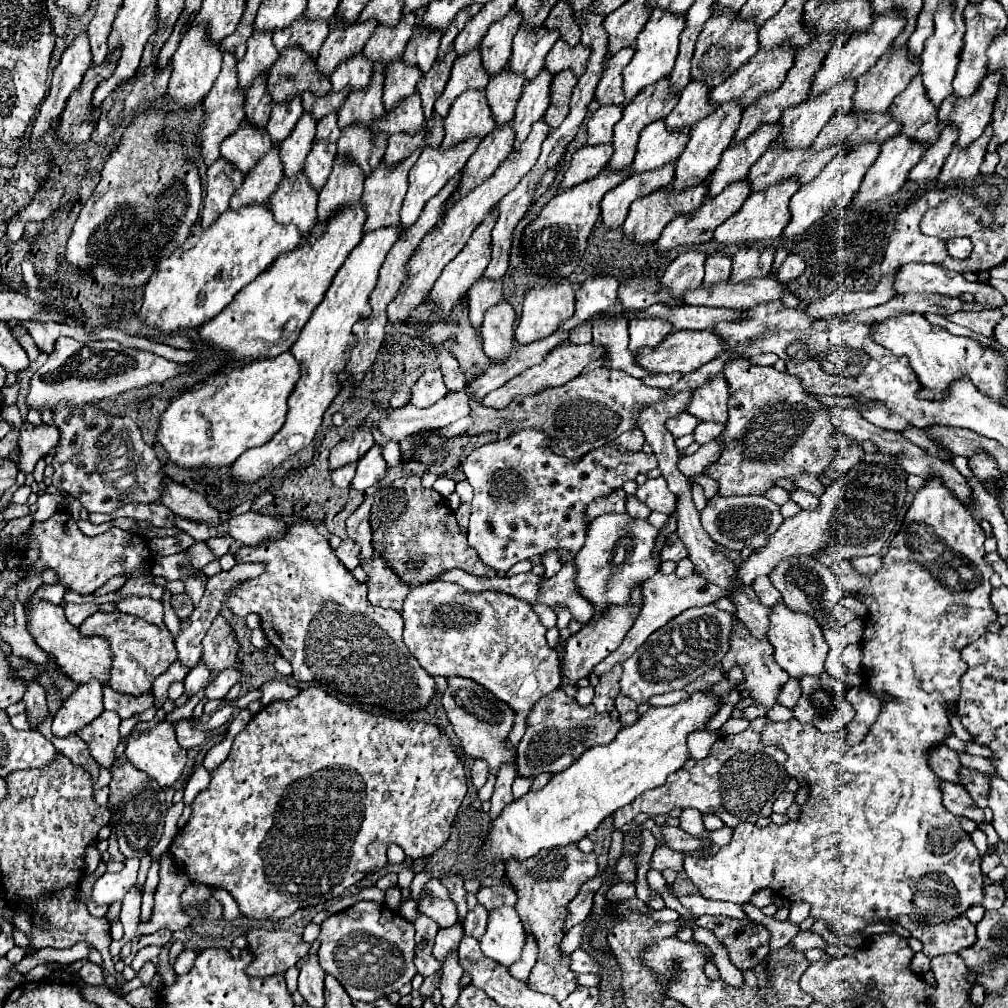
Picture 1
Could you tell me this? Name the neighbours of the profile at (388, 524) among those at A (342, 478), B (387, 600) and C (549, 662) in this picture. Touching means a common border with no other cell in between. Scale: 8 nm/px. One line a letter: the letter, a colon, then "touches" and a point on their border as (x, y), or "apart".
A: apart
B: touches (392, 570)
C: touches (424, 583)

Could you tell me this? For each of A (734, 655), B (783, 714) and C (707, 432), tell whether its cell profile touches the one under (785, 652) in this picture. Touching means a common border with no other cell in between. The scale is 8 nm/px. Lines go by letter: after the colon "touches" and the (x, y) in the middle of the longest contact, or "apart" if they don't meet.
A: touches (775, 659)
B: apart
C: apart

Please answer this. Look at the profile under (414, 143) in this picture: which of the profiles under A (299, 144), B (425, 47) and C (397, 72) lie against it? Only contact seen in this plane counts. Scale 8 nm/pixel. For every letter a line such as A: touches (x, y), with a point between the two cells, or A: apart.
A: apart
B: apart
C: apart

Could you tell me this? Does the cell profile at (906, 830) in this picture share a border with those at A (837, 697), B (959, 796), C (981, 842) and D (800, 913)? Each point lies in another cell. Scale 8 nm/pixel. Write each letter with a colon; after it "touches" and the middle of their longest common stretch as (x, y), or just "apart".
A: touches (815, 727)
B: touches (943, 803)
C: touches (975, 846)
D: touches (804, 902)

